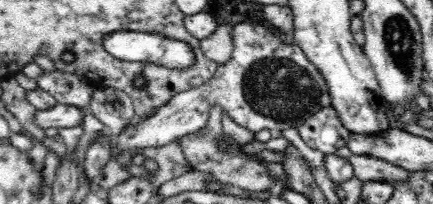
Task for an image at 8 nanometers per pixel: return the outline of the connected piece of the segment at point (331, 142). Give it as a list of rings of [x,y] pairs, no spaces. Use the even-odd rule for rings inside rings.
[[[330,106],[318,114],[309,115],[298,133],[310,147],[325,154],[336,153],[352,135],[343,127]]]

